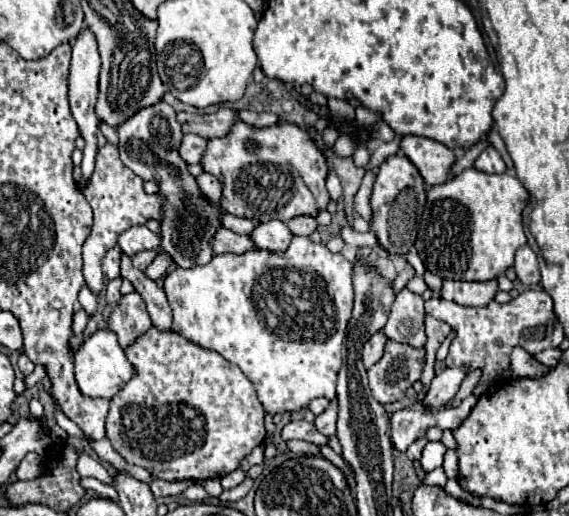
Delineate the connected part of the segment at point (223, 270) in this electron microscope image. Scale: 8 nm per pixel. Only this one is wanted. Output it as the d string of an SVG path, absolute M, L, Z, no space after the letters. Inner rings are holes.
M295 236L285 252L271 252L271 250L249 250L245 254L217 254L209 264L205 266L191 266L189 270L185 268L175 268L165 276L163 290L167 294L169 306L173 310L173 330L177 330L181 336L185 336L189 342L205 348L205 350L215 350L219 352L225 360L231 364L237 364L241 372L253 382L257 396L263 404L263 408L275 416L275 414L285 414L285 412L295 412L301 408L307 408L313 398L335 398L335 384L337 384L337 372L341 368L341 344L347 334L347 322L351 318L351 308L353 308L353 286L351 286L351 268L353 264L343 256L343 254L333 254L327 250L323 244L315 244L309 238ZM295 276L301 276L301 282L295 284Z

